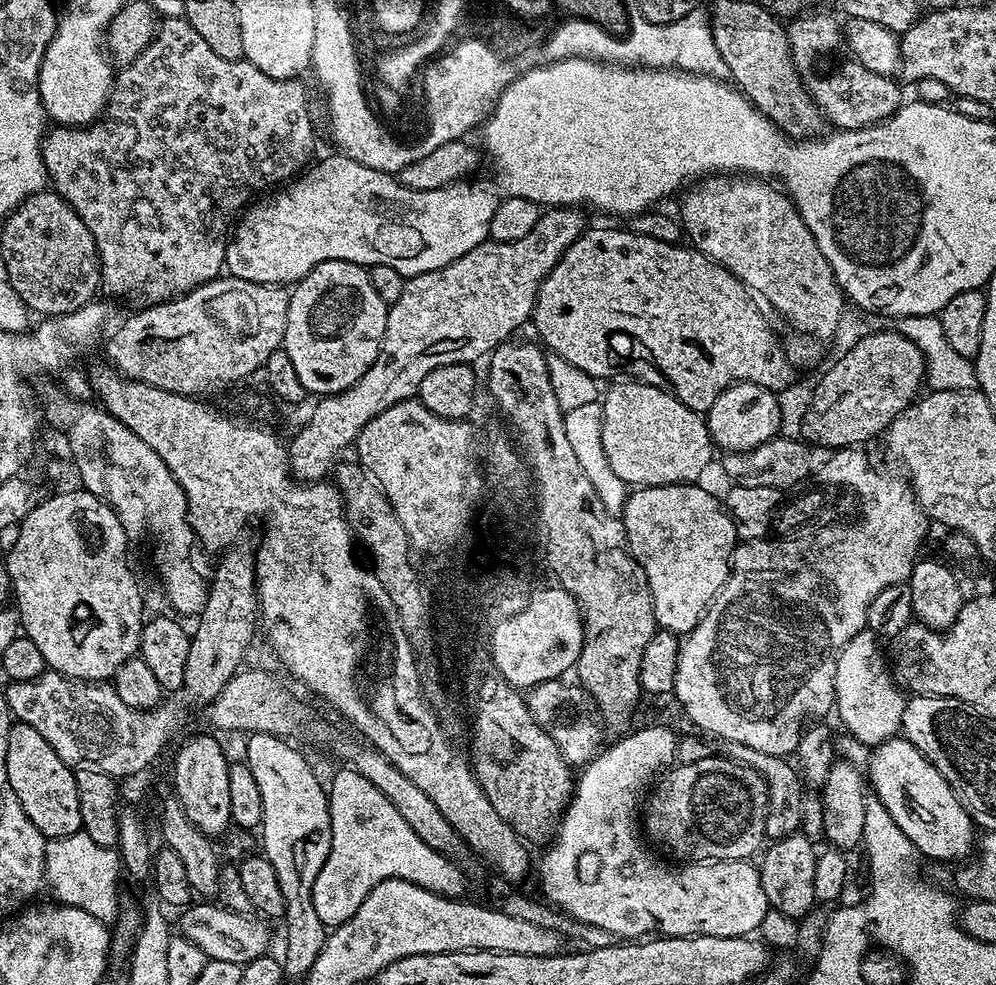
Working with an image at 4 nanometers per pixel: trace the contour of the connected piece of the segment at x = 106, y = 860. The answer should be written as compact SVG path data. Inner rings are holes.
M83 830L73 836L49 839L44 846L44 879L46 888L53 892L61 904L68 904L78 910L86 910L94 918L105 922L115 921L116 882L122 877L120 854L116 848L98 846Z

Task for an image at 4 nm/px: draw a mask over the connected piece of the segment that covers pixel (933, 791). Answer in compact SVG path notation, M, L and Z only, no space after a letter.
M893 738L884 741L883 744L877 744L871 749L870 752L870 765L872 764L872 776L870 772L870 780L876 783L876 792L878 795L878 802L884 809L894 818L894 822L898 822L900 832L906 834L910 838L911 842L917 848L917 851L924 857L929 856L932 860L960 860L964 862L973 855L974 849L978 844L978 828L977 825L972 823L972 816L964 809L964 803L960 801L959 794L956 793L956 789L950 786L950 782L946 782L946 778L942 778L942 774L938 774L938 770L931 764L931 762L920 753L919 750L910 743L909 740L903 738Z

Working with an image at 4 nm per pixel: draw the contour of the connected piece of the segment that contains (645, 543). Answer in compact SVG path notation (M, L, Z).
M699 483L663 484L653 488L637 487L627 497L622 509L624 532L628 535L628 549L640 563L646 574L650 594L654 602L657 625L665 632L687 634L700 624L713 598L722 590L732 567L732 551L736 549L738 537L735 522L725 505L715 500Z

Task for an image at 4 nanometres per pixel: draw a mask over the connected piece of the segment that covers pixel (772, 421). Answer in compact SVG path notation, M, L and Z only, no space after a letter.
M750 382L732 384L718 398L706 414L708 433L717 449L724 448L725 453L748 452L762 442L772 440L781 431L780 404L776 401L777 393L770 388L763 388Z

